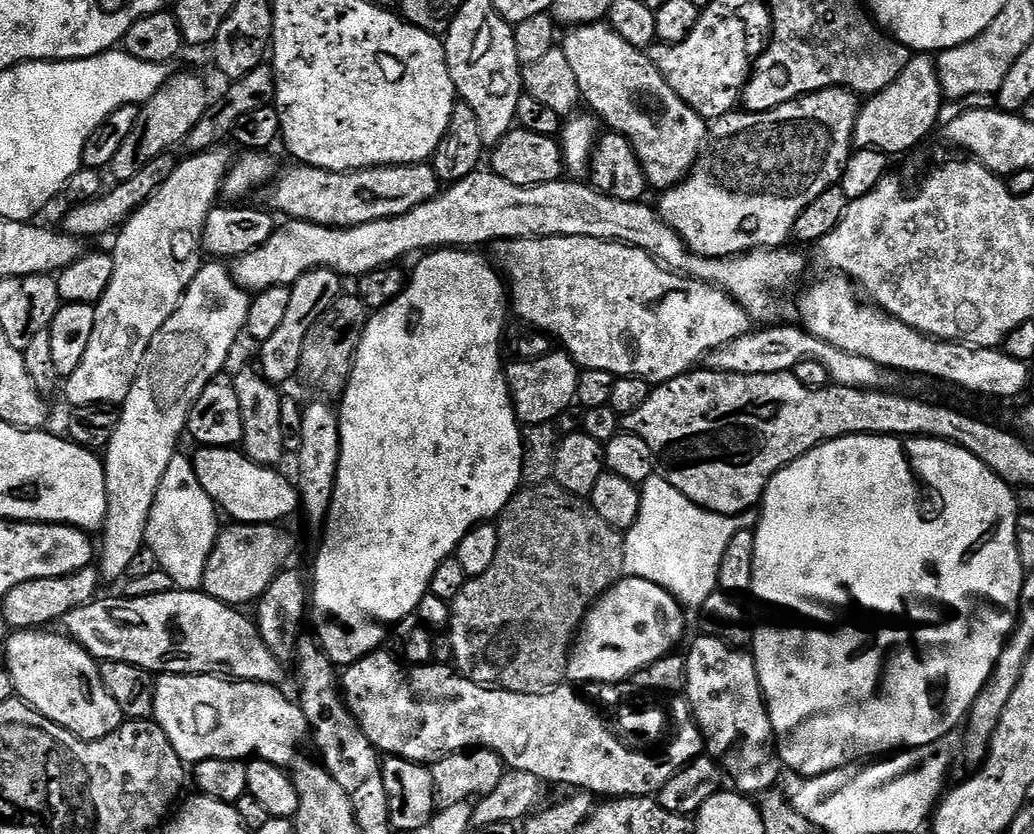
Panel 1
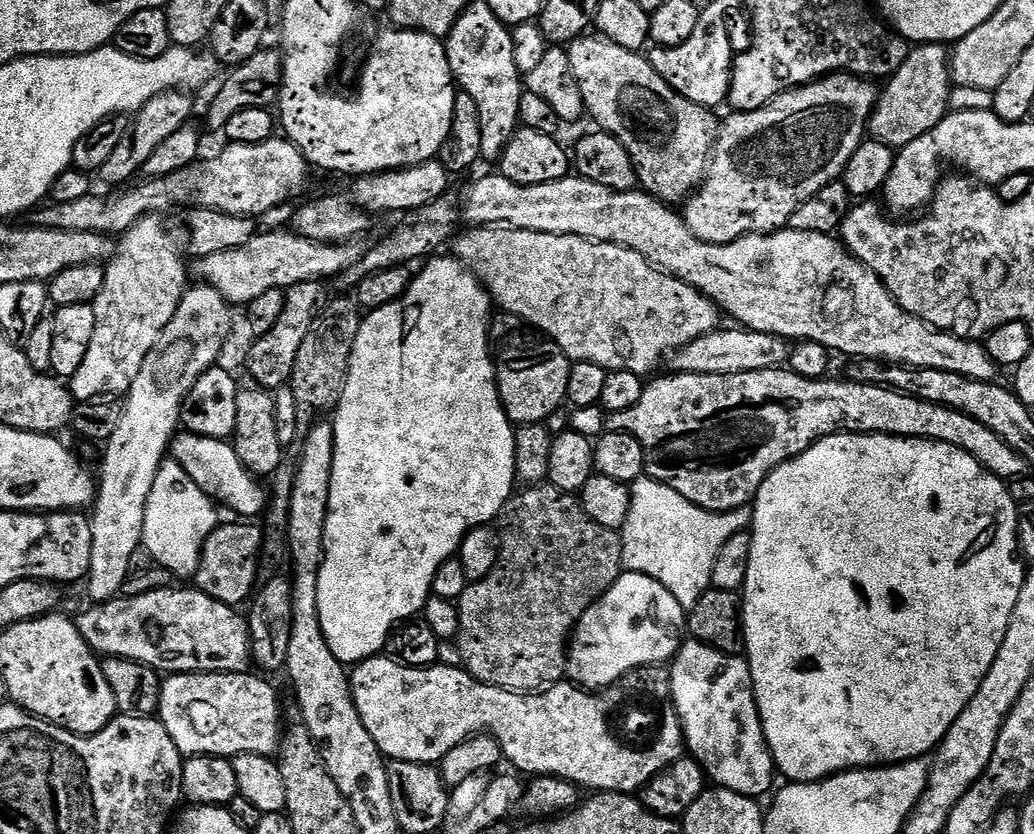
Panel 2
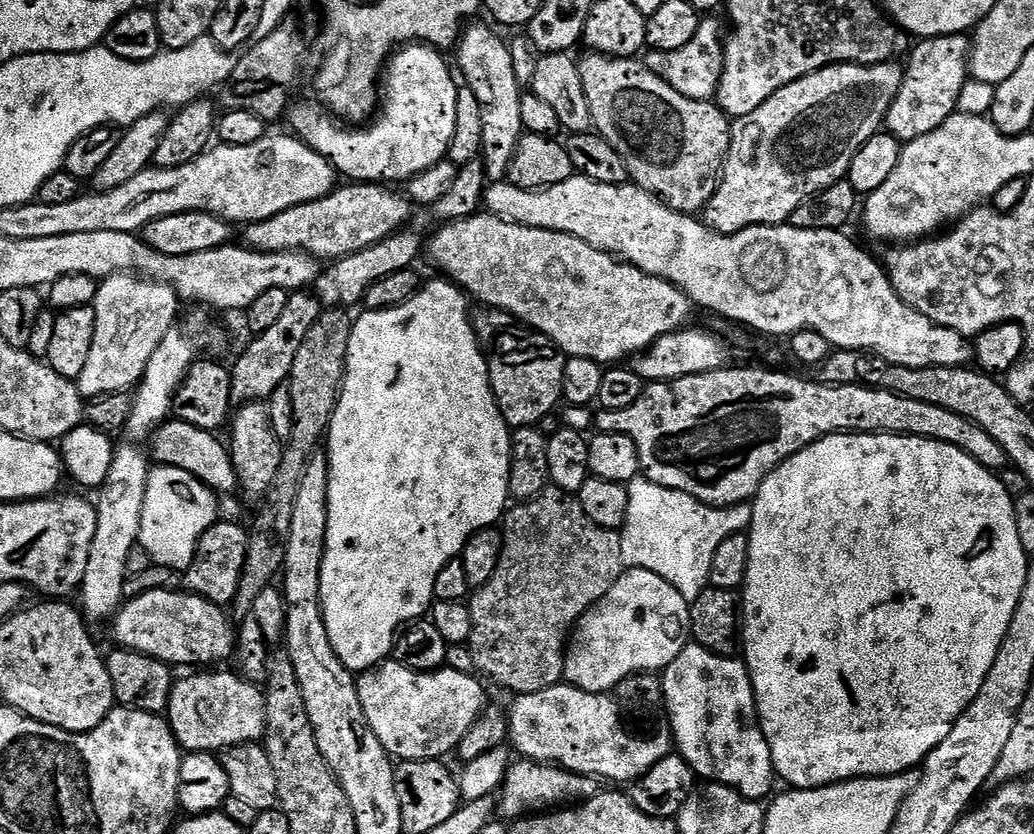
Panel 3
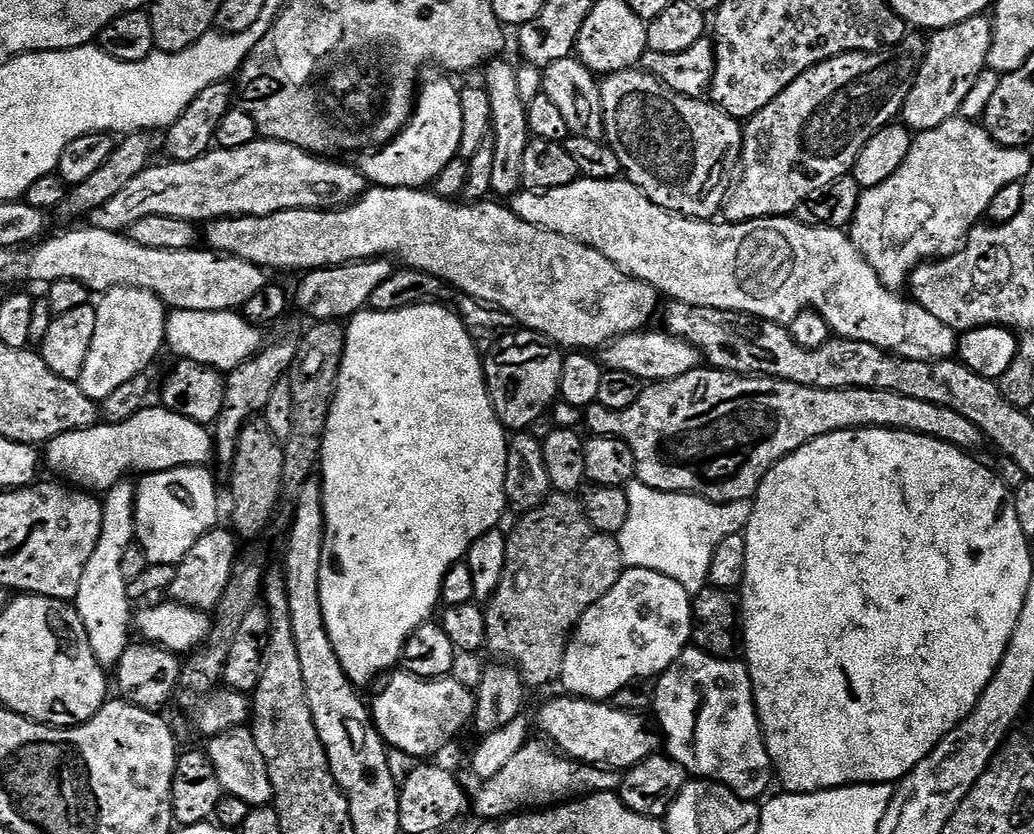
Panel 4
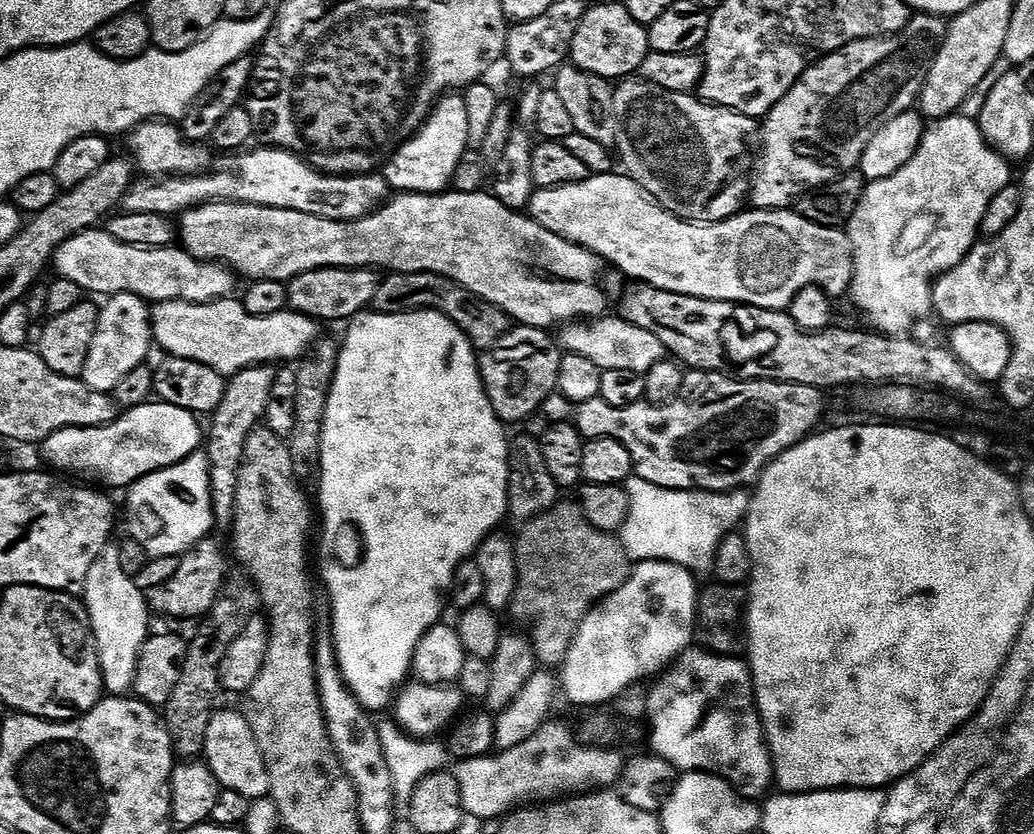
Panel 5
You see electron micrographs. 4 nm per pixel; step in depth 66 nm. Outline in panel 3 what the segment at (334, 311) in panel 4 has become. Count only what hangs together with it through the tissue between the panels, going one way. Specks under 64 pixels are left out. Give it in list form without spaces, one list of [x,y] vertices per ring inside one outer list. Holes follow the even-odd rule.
[[[397,230],[388,236],[382,242],[378,242],[374,246],[370,246],[361,252],[355,252],[349,256],[329,263],[327,267],[321,271],[320,277],[314,285],[314,295],[325,309],[343,308],[345,310],[355,309],[355,304],[359,305],[363,301],[366,290],[370,290],[370,286],[374,286],[374,282],[378,282],[382,278],[386,278],[390,274],[398,274],[398,270],[406,270],[415,265],[415,260],[422,256],[426,248],[426,236],[420,232],[408,232],[409,230]]]

